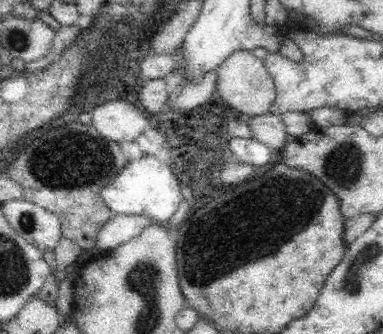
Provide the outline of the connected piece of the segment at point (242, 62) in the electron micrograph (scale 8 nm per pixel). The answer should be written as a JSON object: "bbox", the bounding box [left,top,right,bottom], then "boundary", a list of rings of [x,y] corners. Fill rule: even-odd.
{"bbox":[216,50,276,118],"boundary":[[[237,50],[216,70],[218,74],[217,92],[220,100],[224,100],[233,110],[240,112],[242,118],[262,116],[272,111],[276,98],[275,83],[268,73],[263,60],[252,50]]]}

